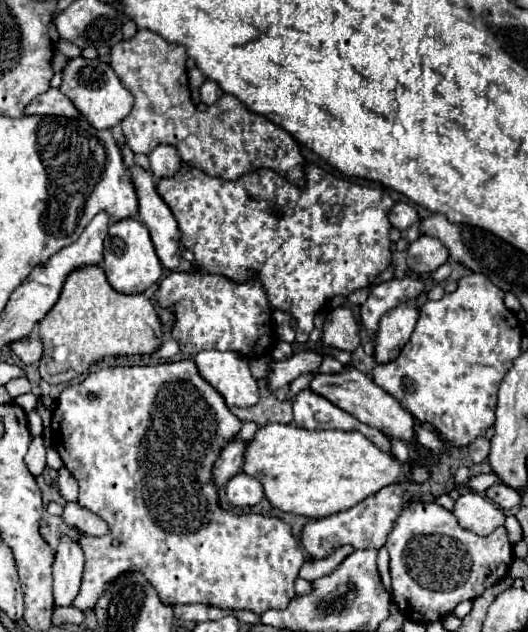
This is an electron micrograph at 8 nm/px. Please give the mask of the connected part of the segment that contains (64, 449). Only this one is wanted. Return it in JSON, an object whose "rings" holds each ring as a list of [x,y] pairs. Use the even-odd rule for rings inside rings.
{"rings":[[[193,360],[169,362],[169,364],[157,364],[157,366],[111,366],[111,368],[101,368],[97,372],[91,372],[83,382],[71,384],[69,388],[65,388],[61,392],[61,396],[57,398],[55,410],[53,410],[51,430],[53,430],[53,448],[59,452],[61,460],[67,466],[67,470],[75,476],[75,480],[79,484],[79,500],[77,500],[79,506],[91,510],[93,514],[103,518],[107,522],[107,526],[109,526],[109,532],[105,536],[95,538],[95,536],[89,536],[89,534],[81,534],[81,538],[77,540],[83,554],[85,554],[85,572],[83,572],[81,590],[79,590],[79,594],[75,598],[75,608],[93,610],[97,600],[105,594],[107,584],[115,582],[125,572],[145,574],[147,582],[157,590],[161,602],[167,604],[167,606],[205,604],[205,606],[217,606],[217,608],[229,608],[229,610],[251,610],[255,614],[263,614],[263,612],[271,610],[271,608],[287,606],[287,602],[295,596],[293,582],[295,582],[295,578],[299,574],[299,568],[305,562],[305,558],[303,558],[303,548],[299,546],[299,540],[291,532],[291,526],[287,522],[283,522],[281,518],[273,518],[273,516],[263,516],[263,514],[253,514],[253,512],[233,514],[233,512],[223,510],[221,504],[219,504],[217,486],[213,482],[213,466],[215,466],[217,458],[221,456],[223,448],[239,434],[241,420],[231,414],[231,410],[227,408],[223,396],[199,376],[197,366],[195,366]],[[91,392],[95,394],[95,398],[89,396]],[[113,540],[119,540],[121,546],[113,548],[111,546]]]}

